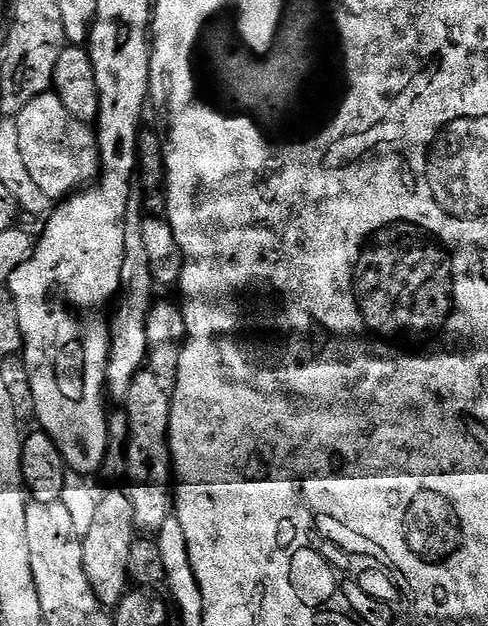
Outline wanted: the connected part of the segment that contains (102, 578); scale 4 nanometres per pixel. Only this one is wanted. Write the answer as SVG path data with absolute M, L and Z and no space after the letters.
M127 490L108 491L105 495L103 492L96 501L94 522L82 537L86 577L92 582L94 593L100 597L101 603L108 605L113 602L112 594L115 593L116 587L120 593L129 590L130 545L136 538L138 532L134 521L134 505L130 503Z

